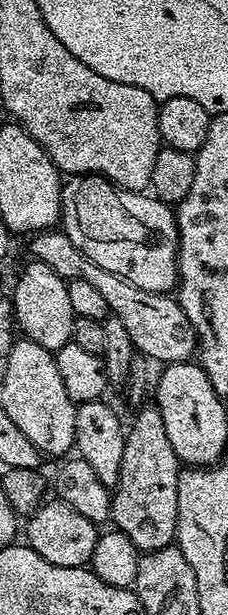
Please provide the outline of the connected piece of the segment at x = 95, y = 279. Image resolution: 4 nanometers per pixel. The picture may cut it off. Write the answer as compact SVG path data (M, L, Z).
M61 229L39 231L29 236L30 251L37 262L48 265L52 273L67 281L88 281L104 296L106 310L110 315L120 317L124 329L128 329L128 337L132 337L135 352L155 359L158 365L167 363L189 363L194 356L194 334L196 328L188 321L184 309L177 298L160 291L145 291L132 281L124 281L124 277L116 277L116 273L108 273L108 269L100 269L96 261L84 257L84 253L66 236Z

